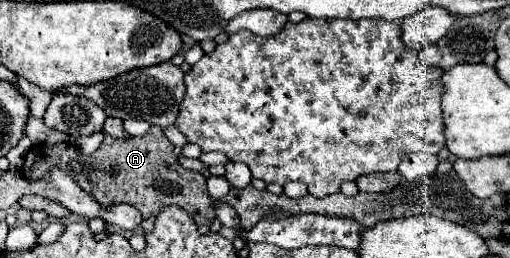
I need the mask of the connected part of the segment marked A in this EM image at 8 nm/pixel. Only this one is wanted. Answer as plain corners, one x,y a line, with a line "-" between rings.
153,127
143,137
131,139
113,139
111,135
105,135
99,149
91,155
81,155
75,145
65,143
33,145
25,155
21,173
25,179
39,179
51,167
67,171
67,175
71,175
79,183
79,187
91,193
101,205
129,203
137,207
143,215
145,233
153,229
153,221
165,205
183,207
197,225
211,225
211,221
215,219
215,209
205,187
205,177
199,171
183,169
177,163
173,145
157,127

